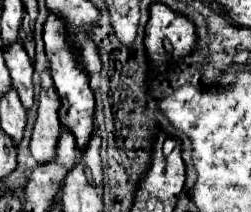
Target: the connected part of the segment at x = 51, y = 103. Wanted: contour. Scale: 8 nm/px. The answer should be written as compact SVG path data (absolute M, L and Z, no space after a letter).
M42 86L40 102L38 102L38 118L32 130L32 142L30 152L38 164L46 164L46 160L54 160L56 144L58 144L58 132L62 132L60 118L58 118L58 92L56 88Z

